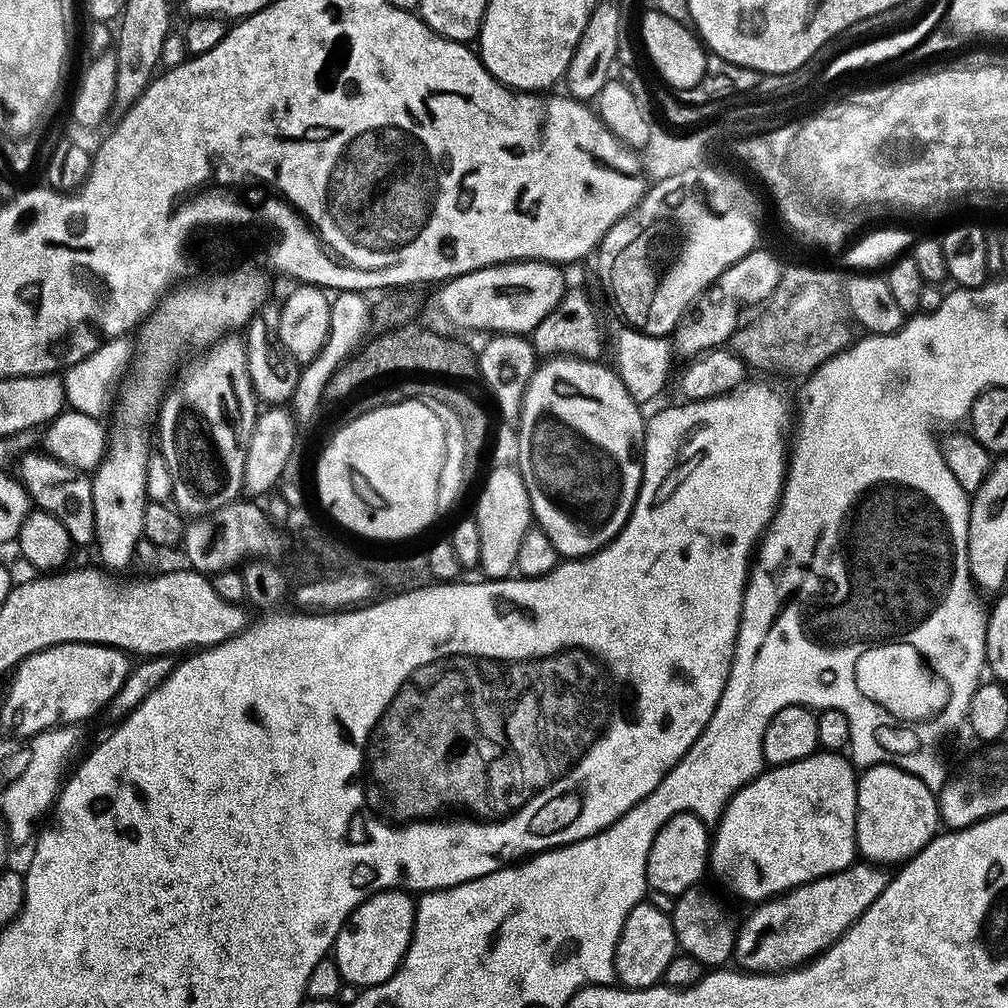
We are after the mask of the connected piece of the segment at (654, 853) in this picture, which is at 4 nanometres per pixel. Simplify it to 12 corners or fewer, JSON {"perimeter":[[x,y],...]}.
{"perimeter":[[679,812],[646,862],[654,893],[677,898],[710,868],[710,828]]}

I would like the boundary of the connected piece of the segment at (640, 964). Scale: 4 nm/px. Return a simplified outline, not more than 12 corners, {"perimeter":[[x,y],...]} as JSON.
{"perimeter":[[649,902],[628,911],[616,980],[650,988],[678,954],[671,915]]}

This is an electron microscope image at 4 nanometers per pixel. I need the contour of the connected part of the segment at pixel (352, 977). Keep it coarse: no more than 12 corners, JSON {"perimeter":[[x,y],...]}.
{"perimeter":[[379,892],[334,945],[341,981],[386,982],[412,941],[416,900]]}

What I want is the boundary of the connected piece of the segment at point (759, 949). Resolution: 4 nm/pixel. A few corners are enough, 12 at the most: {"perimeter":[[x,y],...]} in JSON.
{"perimeter":[[854,862],[755,905],[735,933],[746,972],[799,968],[886,890]]}

